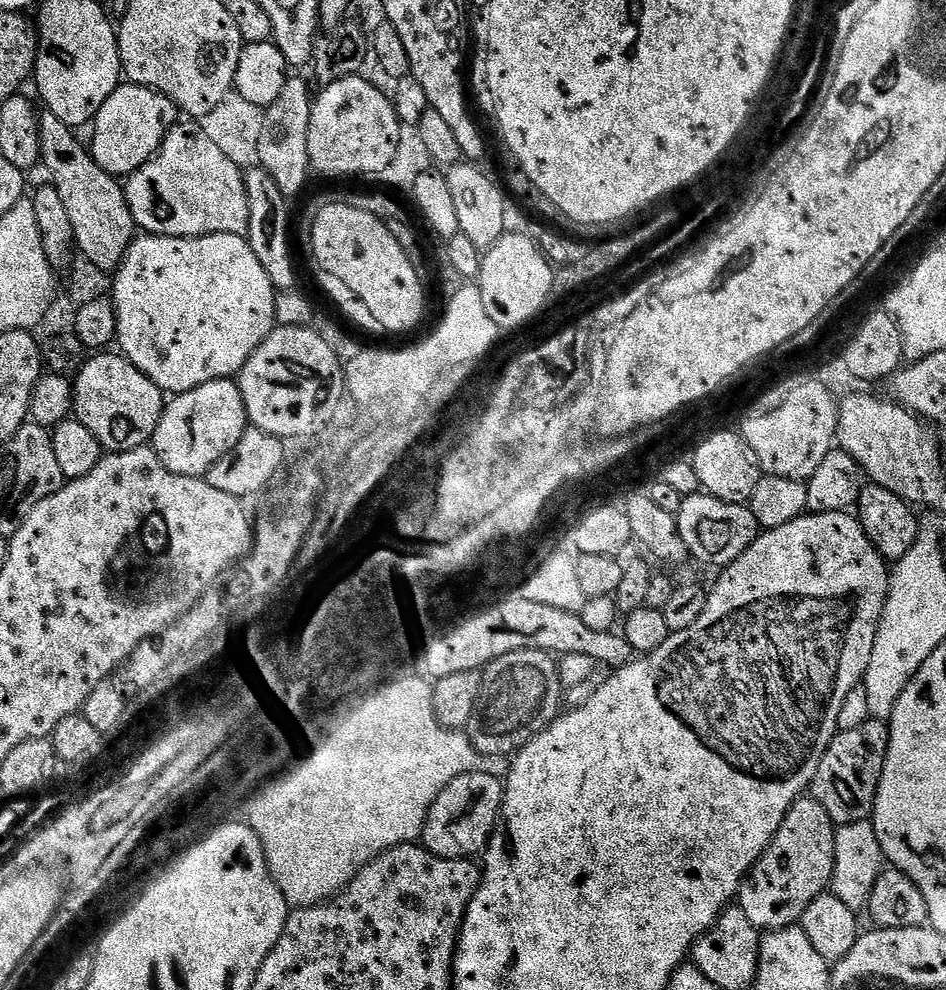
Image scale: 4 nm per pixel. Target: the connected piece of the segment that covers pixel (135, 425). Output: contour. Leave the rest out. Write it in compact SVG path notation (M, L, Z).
M96 354L96 362L91 362L90 368L86 366L86 374L82 374L82 378L74 378L74 416L75 419L84 423L86 430L90 430L90 434L94 434L94 438L98 438L98 442L105 449L120 450L129 442L135 441L132 439L139 432L144 432L144 434L152 432L156 420L164 410L166 396L150 377L142 374L123 355L106 355L108 354Z

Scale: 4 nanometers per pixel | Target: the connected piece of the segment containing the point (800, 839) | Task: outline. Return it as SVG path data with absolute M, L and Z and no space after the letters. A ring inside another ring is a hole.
M817 800L794 801L782 826L778 826L774 838L740 885L738 907L757 930L793 927L802 918L806 906L831 885L833 849L828 846L834 844L836 831L834 822Z

